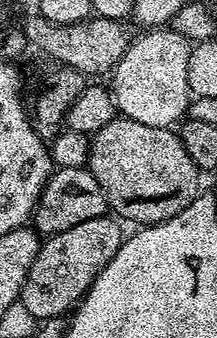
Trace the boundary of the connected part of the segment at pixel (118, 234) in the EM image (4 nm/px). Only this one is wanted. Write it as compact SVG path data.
M108 214L101 218L89 218L89 222L77 222L77 226L69 226L69 230L46 237L39 245L33 266L29 266L18 303L23 304L25 310L29 310L29 314L33 314L39 322L54 316L66 317L123 245L125 231L122 226L114 215Z

